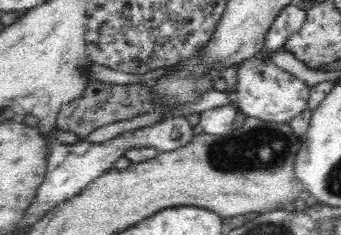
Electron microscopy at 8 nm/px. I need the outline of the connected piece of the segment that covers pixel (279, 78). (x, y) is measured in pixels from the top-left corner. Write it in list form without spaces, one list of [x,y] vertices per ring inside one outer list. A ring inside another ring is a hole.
[[[257,56],[246,60],[238,66],[237,83],[233,94],[235,104],[243,115],[261,119],[264,122],[278,124],[290,123],[294,116],[304,112],[309,98],[309,87],[303,81],[294,77],[291,73],[277,67],[263,56]]]

